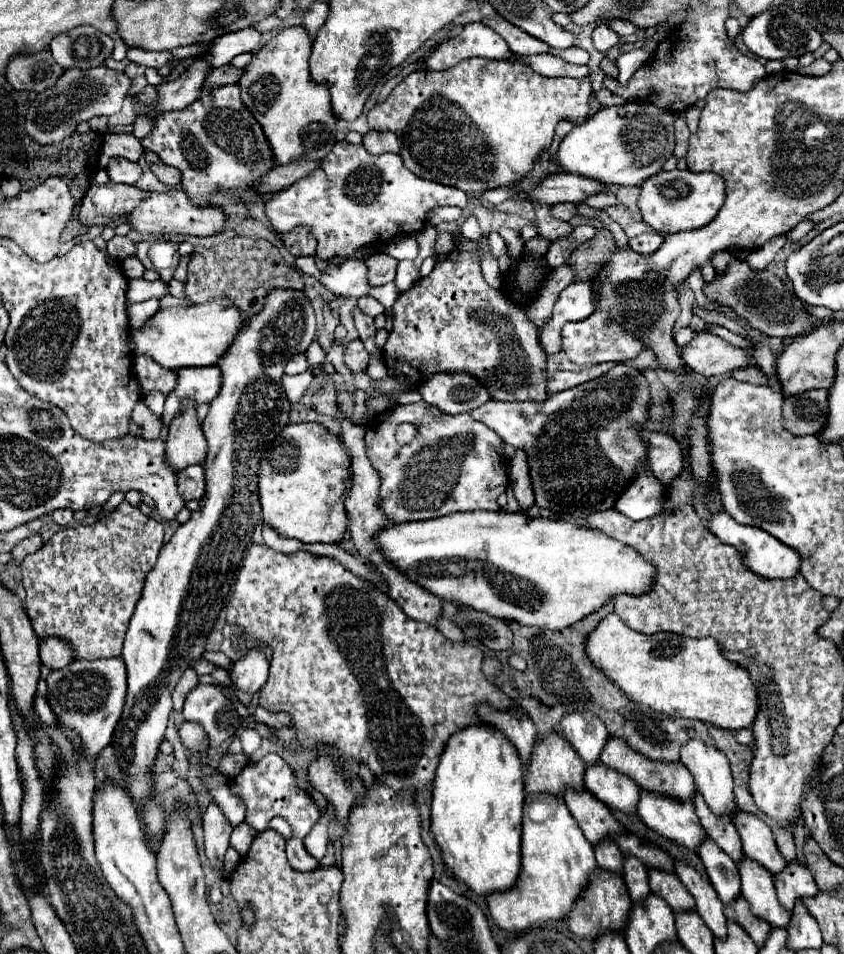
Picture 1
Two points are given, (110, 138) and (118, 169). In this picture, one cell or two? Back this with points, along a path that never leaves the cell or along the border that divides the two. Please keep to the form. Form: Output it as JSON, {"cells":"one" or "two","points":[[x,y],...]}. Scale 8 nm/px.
{"cells":"two","points":[[105,167],[108,165],[108,162],[115,157],[125,158],[129,161],[138,162]]}

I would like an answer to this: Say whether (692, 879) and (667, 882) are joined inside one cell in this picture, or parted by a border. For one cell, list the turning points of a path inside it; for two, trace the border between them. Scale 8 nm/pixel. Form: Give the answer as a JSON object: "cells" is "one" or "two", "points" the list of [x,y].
{"cells":"two","points":[[675,872],[677,877],[683,882],[683,885],[689,890],[689,893],[694,897],[696,903],[695,911]]}

